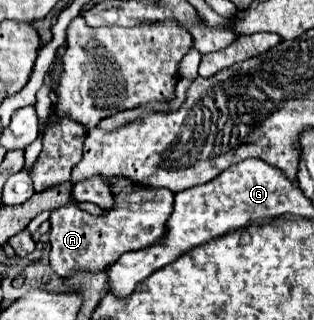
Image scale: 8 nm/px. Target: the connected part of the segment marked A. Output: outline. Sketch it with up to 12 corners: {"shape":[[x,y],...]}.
{"shape":[[115,181],[115,209],[51,211],[51,269],[99,273],[163,239],[169,189]]}

